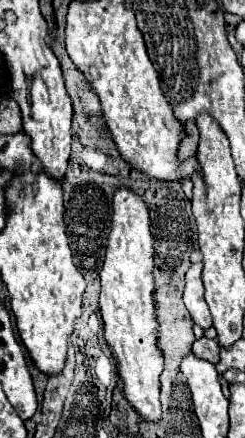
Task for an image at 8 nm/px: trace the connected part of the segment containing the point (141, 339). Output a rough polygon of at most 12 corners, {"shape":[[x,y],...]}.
{"shape":[[113,195],[101,317],[123,393],[161,417],[149,207]]}

